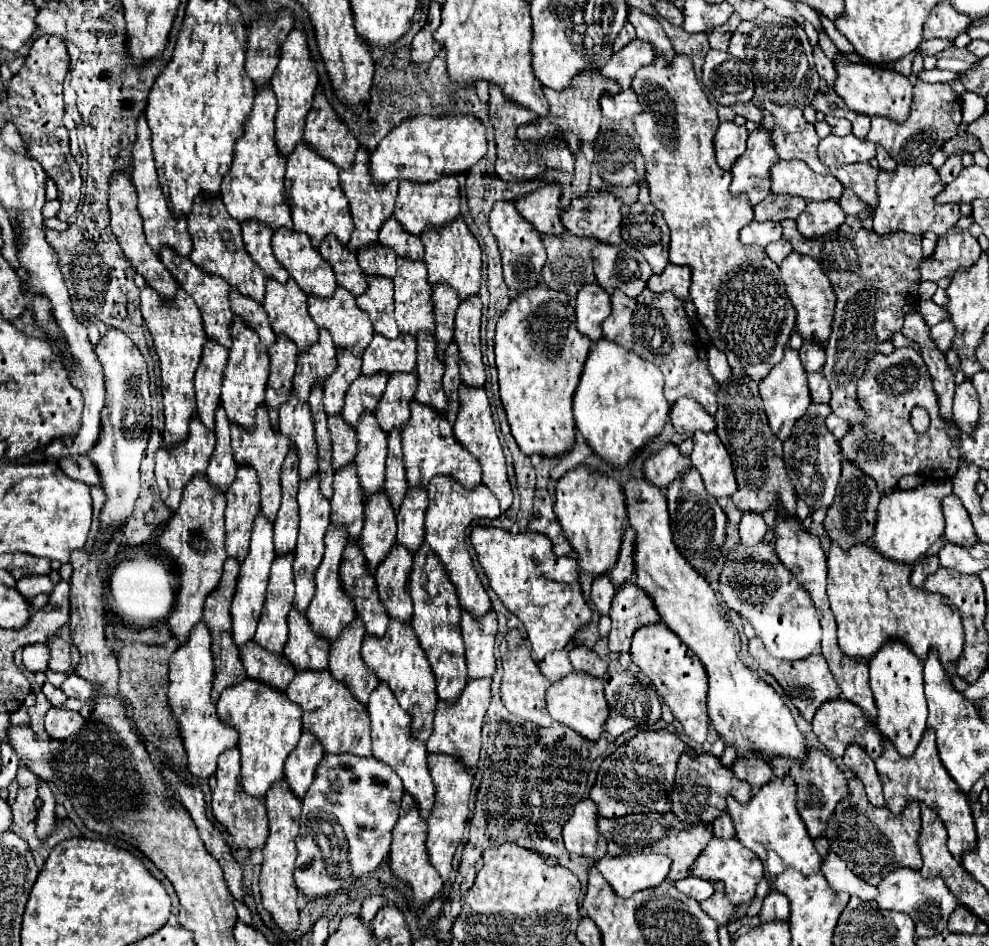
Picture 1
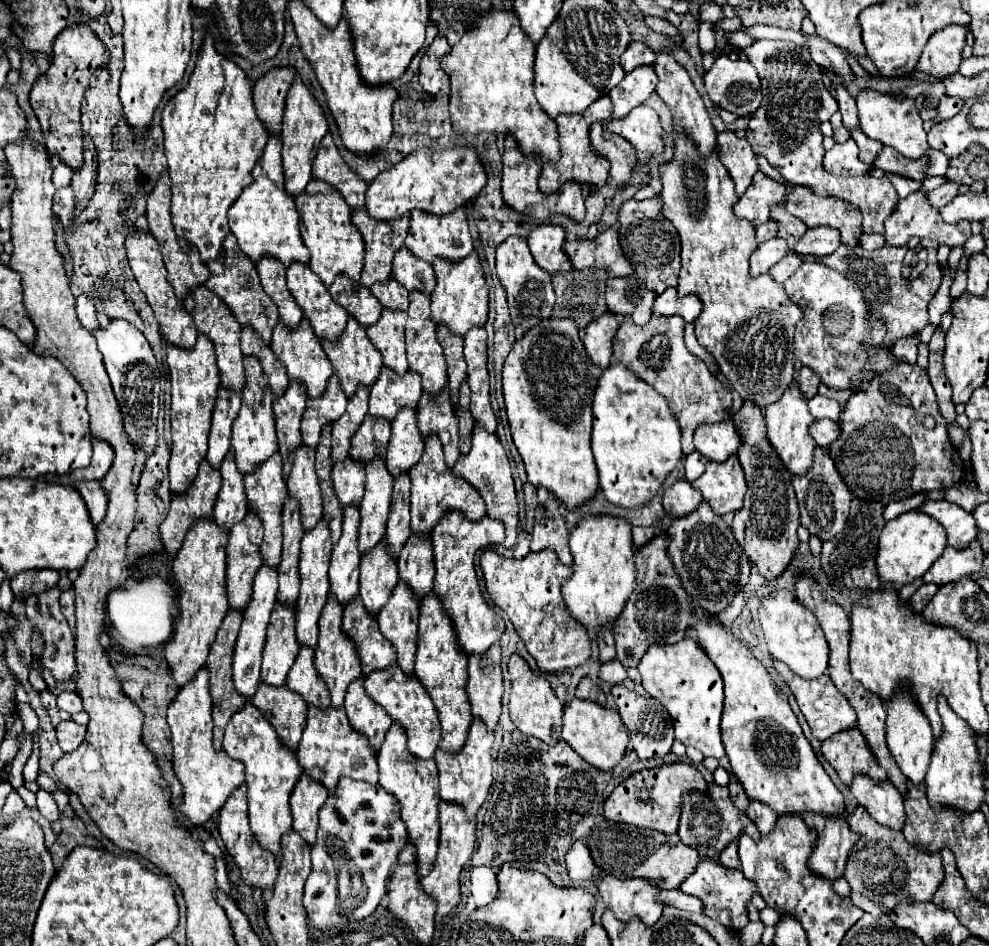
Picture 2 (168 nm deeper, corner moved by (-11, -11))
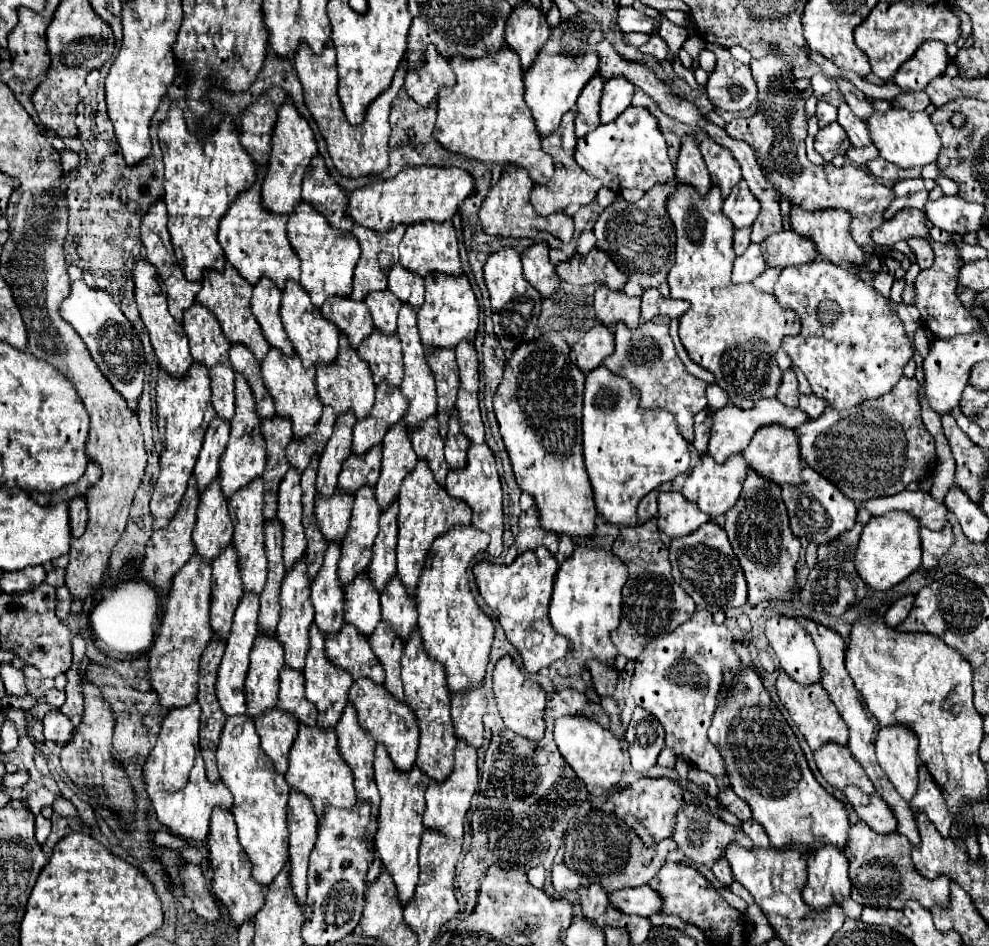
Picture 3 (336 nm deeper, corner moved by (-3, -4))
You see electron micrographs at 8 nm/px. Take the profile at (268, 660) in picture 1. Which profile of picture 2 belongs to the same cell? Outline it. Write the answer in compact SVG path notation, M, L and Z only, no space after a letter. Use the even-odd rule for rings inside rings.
M259 685L251 703L273 725L283 745L295 751L301 741L303 727L307 725L307 703L303 697L291 693L287 687L271 689L267 685Z

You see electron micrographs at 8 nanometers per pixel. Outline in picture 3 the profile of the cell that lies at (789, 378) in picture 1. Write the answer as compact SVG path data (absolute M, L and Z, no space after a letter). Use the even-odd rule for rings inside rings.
M763 426L743 452L747 464L777 484L799 484L799 438L785 426Z

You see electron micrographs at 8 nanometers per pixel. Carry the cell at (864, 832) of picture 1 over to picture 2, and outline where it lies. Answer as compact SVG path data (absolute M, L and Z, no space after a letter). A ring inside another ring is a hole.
M857 807L849 817L851 831L859 837L851 857L847 861L847 883L855 893L865 895L867 899L883 905L885 909L895 909L897 903L905 899L913 901L931 901L939 885L943 883L943 863L941 855L927 857L927 853L919 853L901 831L883 829L863 807Z

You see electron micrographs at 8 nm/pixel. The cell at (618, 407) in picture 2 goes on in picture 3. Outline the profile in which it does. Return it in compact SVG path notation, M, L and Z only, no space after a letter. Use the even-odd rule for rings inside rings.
M597 366L587 374L585 380L585 402L583 402L583 456L585 468L593 486L597 512L605 516L607 522L619 526L635 526L635 514L639 500L661 486L663 482L671 482L681 472L687 472L689 466L689 442L677 432L677 424L671 414L661 410L647 410L639 406L639 390L627 382L627 378L619 378L611 374L605 366Z

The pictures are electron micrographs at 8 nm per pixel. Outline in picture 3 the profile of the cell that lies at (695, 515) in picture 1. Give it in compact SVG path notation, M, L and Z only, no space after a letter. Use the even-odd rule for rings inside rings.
M713 520L705 522L695 530L695 534L687 534L683 538L673 538L669 546L669 562L673 568L675 582L695 600L697 608L703 610L731 610L743 606L747 602L747 582L739 560L729 544L729 538L721 526Z

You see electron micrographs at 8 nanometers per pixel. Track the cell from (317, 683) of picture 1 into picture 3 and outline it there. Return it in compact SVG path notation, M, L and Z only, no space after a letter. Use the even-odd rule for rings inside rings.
M299 726L299 734L291 746L289 754L289 770L287 782L291 788L301 790L313 802L317 816L323 816L325 804L351 808L355 804L355 786L351 778L351 770L347 770L347 762L339 758L339 748L335 742L335 730L319 730L319 726Z

